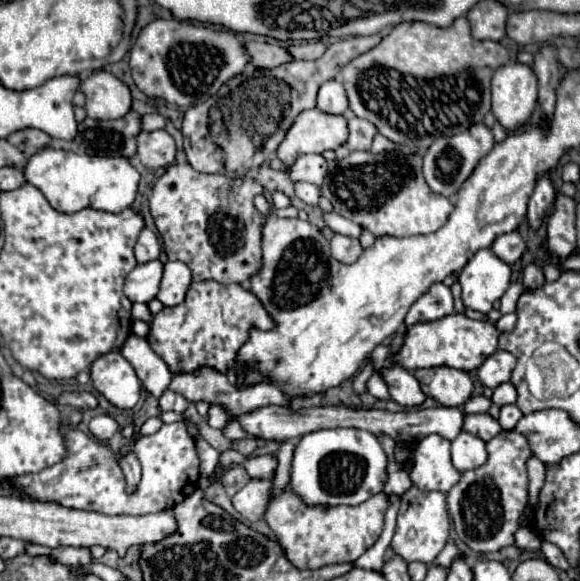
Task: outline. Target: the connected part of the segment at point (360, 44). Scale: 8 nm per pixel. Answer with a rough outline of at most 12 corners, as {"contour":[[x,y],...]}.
{"contour":[[383,37],[335,41],[315,61],[289,61],[265,73],[287,81],[291,103],[281,127],[315,107],[321,83]]}

